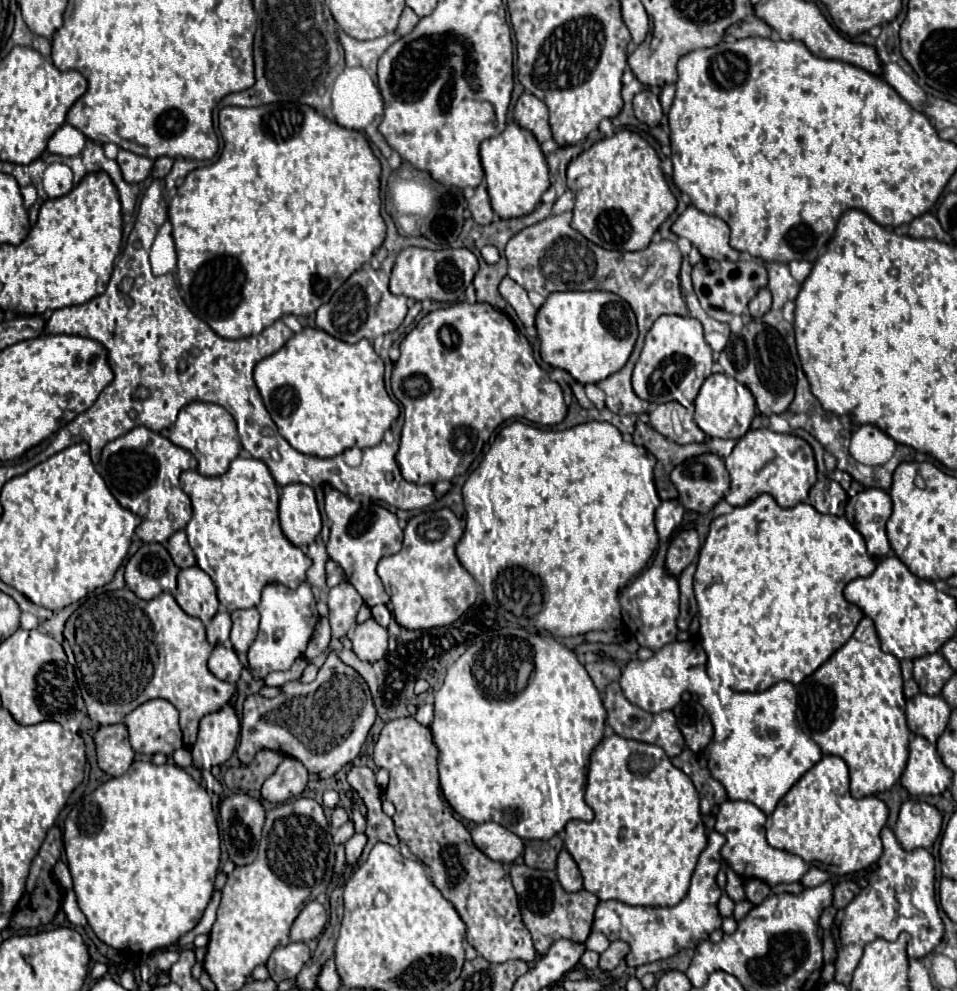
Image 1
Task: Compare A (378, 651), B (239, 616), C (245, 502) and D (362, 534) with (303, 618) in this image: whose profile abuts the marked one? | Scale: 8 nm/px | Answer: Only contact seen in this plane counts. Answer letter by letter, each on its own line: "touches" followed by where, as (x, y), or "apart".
A: apart
B: touches (255, 636)
C: touches (277, 583)
D: apart

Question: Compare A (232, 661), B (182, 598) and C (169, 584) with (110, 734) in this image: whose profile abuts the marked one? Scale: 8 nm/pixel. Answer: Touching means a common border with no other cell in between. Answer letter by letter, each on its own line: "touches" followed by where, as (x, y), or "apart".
A: apart
B: apart
C: apart

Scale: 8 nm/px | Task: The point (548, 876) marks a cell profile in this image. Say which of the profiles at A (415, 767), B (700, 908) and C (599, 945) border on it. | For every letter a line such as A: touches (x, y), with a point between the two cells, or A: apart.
A: touches (520, 911)
B: touches (594, 915)
C: touches (587, 938)

